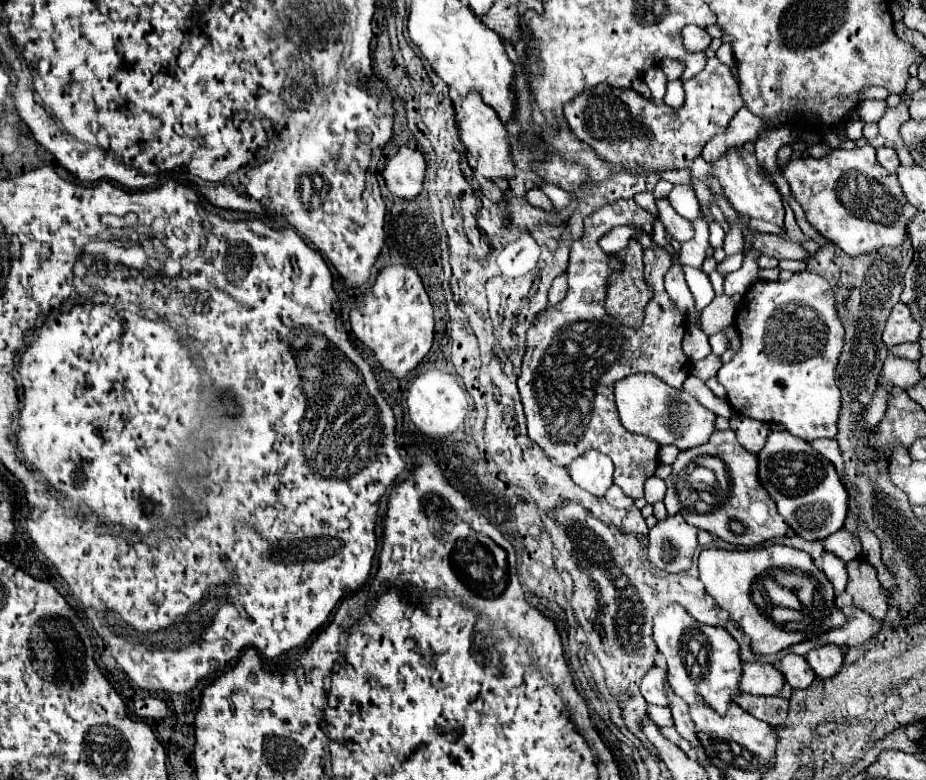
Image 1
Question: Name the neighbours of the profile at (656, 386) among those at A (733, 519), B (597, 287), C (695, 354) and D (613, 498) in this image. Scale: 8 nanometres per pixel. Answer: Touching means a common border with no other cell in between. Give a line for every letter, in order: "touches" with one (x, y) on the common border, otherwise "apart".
A: touches (700, 444)
B: touches (617, 407)
C: apart
D: apart

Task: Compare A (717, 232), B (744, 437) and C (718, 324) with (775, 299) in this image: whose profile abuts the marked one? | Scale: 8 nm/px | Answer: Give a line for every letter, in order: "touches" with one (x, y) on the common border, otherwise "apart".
A: apart
B: touches (751, 417)
C: touches (734, 315)

